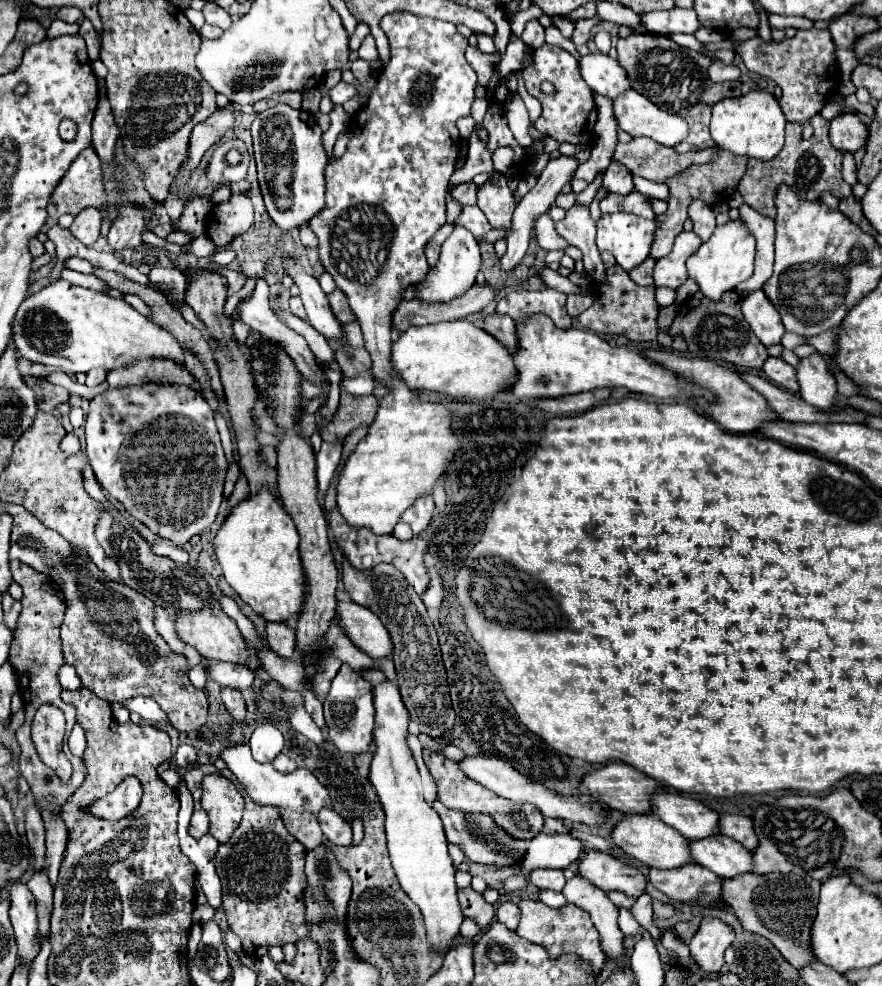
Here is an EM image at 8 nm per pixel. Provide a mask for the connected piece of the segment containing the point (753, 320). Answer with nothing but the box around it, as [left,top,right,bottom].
[743,290,785,346]

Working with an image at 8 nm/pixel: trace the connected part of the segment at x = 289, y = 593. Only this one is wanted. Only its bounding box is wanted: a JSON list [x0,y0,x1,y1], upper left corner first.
[215,488,305,622]

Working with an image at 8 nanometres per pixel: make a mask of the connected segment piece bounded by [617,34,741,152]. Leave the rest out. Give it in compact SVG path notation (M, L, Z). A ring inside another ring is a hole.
M629 34L625 38L619 38L617 54L617 62L627 72L633 90L649 98L661 110L681 116L689 124L689 136L681 144L677 144L677 148L673 148L675 152L703 150L715 144L709 136L711 108L721 98L741 96L741 82L725 82L723 86L715 84L707 78L707 68L709 64L713 64L709 56L683 48L671 38L659 34Z

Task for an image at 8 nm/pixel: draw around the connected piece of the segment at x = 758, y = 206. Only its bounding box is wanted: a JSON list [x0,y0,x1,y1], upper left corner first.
[737,114,853,218]

